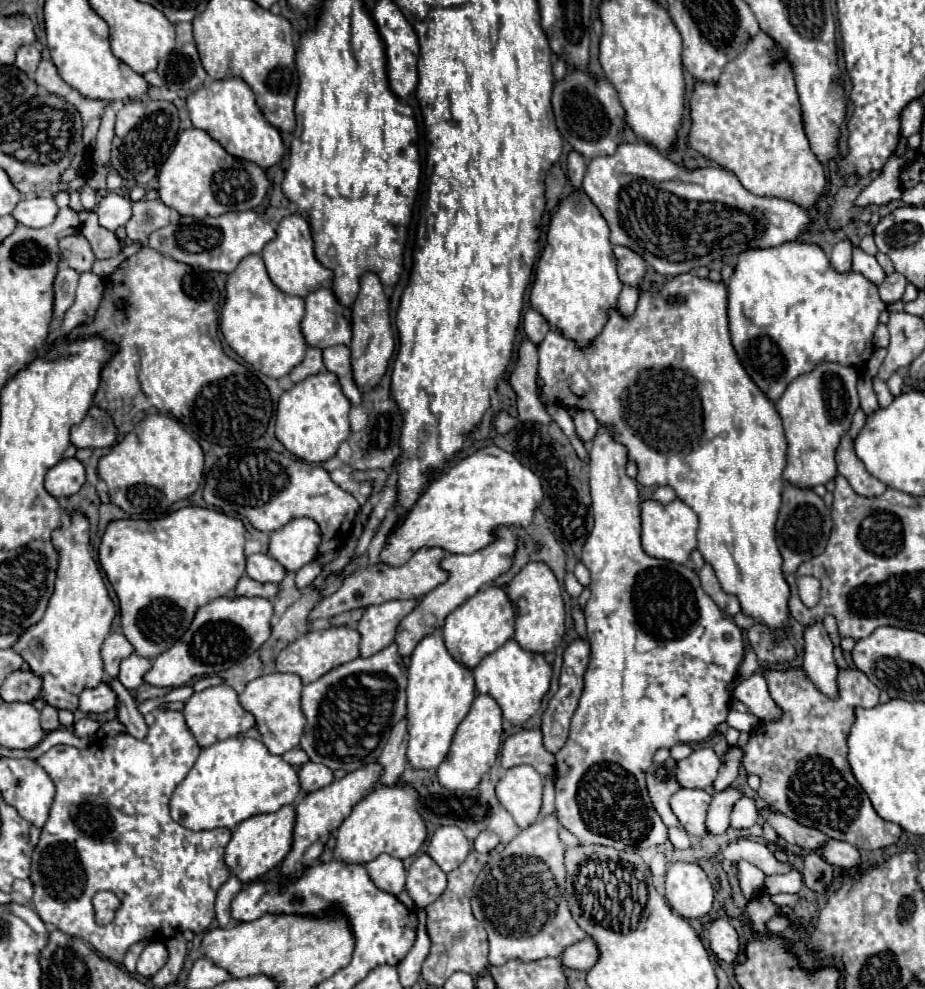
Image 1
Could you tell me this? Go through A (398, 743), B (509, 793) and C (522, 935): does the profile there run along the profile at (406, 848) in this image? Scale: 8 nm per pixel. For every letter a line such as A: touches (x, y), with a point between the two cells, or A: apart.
A: touches (387, 785)
B: apart
C: apart

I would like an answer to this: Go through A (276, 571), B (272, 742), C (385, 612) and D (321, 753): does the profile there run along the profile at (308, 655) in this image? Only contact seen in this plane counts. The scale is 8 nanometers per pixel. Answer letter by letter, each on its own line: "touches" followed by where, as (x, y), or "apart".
A: apart
B: touches (292, 673)
C: touches (360, 640)
D: touches (331, 669)

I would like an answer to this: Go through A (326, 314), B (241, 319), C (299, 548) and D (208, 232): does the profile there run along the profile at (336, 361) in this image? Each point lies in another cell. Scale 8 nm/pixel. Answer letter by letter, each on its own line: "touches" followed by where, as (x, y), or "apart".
A: touches (336, 344)
B: apart
C: apart
D: apart

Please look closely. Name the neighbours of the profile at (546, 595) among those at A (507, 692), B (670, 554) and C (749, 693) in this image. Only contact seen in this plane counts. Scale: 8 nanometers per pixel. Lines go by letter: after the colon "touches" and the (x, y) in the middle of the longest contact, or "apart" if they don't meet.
A: touches (528, 650)
B: apart
C: apart

